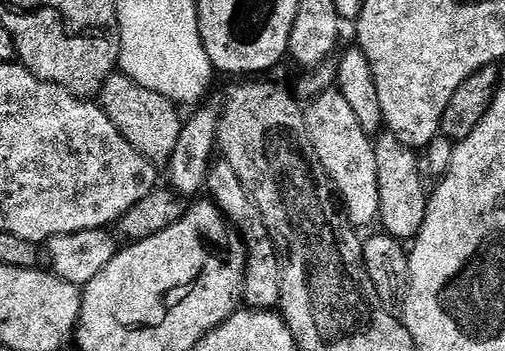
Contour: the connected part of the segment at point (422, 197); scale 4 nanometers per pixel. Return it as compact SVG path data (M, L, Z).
M382 133L377 136L374 152L376 153L376 177L378 178L380 197L377 222L382 223L381 230L392 238L399 241L413 241L424 225L426 204L428 202L428 186L426 187L425 181L422 180L422 171L418 168L417 157L414 156L417 154L411 148L403 146L397 137L389 133Z

